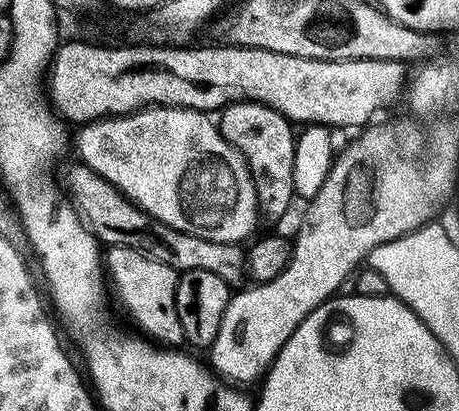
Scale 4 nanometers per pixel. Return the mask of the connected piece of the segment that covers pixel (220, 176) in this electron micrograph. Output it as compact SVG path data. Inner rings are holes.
M160 105L149 109L140 109L137 113L126 113L122 117L103 117L100 121L91 121L79 128L76 133L76 149L81 164L87 165L96 175L108 179L134 204L139 205L148 215L152 215L160 223L172 227L176 231L184 231L188 235L200 235L200 239L212 239L216 243L228 243L237 245L246 243L255 236L254 228L260 225L260 214L258 212L258 200L256 199L256 187L250 174L250 168L246 160L232 148L219 131L217 124L207 114L197 113L195 109L174 109L170 105Z

